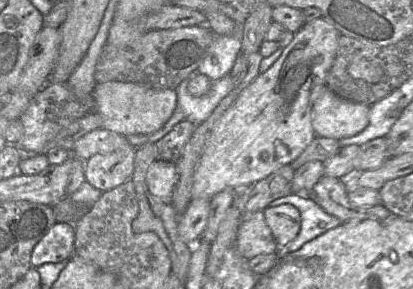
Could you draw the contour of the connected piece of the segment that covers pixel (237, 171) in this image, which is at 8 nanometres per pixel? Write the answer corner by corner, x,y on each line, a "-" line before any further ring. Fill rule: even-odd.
322,17
304,24
283,49
279,59
241,92
237,101
220,118
207,141
195,169
192,199
211,199
224,189
251,186
282,166
291,164
304,151
316,136
311,122
311,109
318,97
318,89
326,86
339,36
338,30

